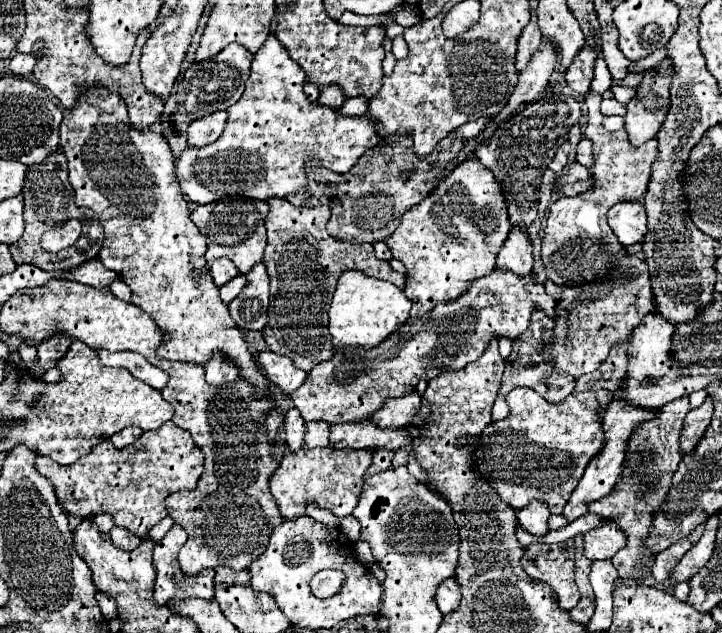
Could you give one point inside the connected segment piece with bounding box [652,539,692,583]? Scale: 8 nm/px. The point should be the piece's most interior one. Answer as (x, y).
(666, 561)

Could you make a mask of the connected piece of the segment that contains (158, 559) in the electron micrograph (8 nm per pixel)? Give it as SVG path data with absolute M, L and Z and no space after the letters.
M180 525L172 528L162 541L154 545L154 565L158 571L154 585L154 599L166 603L168 599L212 599L214 597L214 569L204 569L195 576L186 577L178 565L178 549L188 538Z

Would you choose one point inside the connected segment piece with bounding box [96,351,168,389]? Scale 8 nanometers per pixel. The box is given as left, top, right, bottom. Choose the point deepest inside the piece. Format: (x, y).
(134, 362)

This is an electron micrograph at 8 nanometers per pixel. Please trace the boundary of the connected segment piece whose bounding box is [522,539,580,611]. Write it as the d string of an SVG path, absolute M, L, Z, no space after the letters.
M574 539L554 543L554 545L530 545L522 557L522 569L538 581L548 583L556 595L562 609L572 609L580 601L580 591L574 583Z

